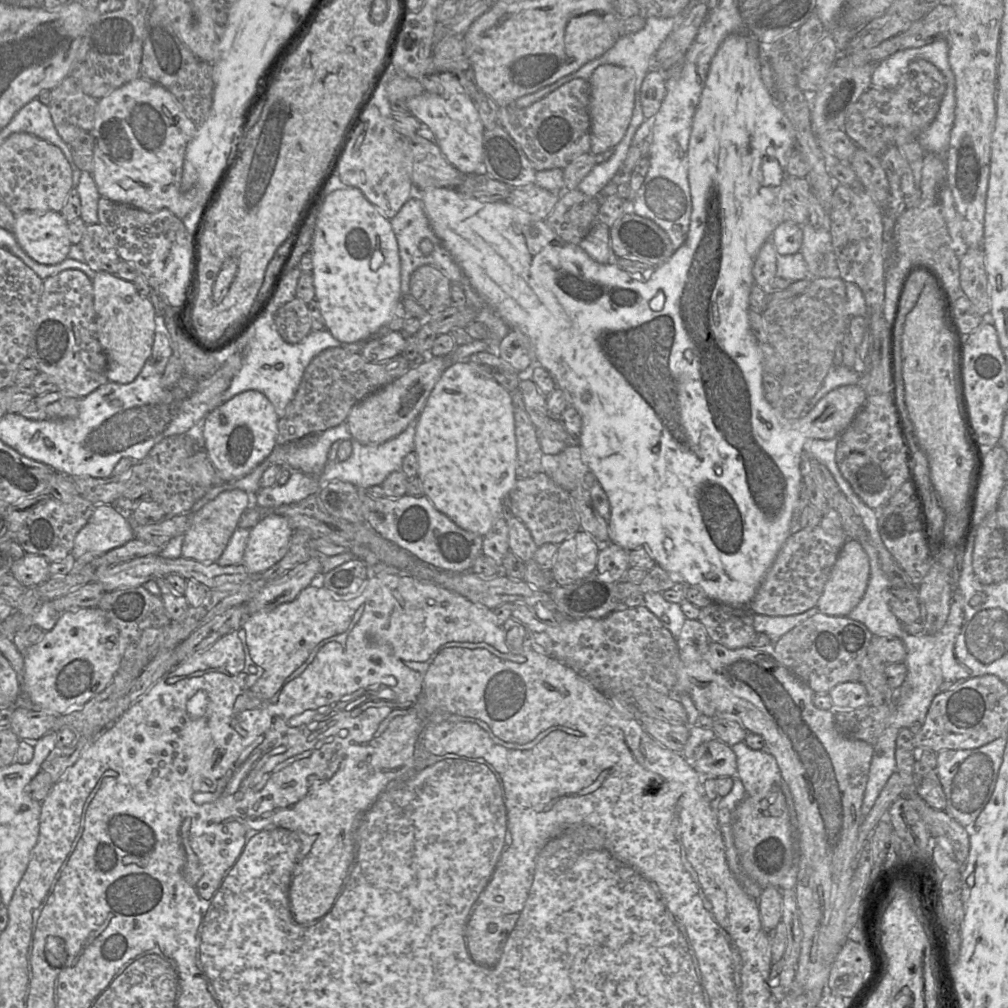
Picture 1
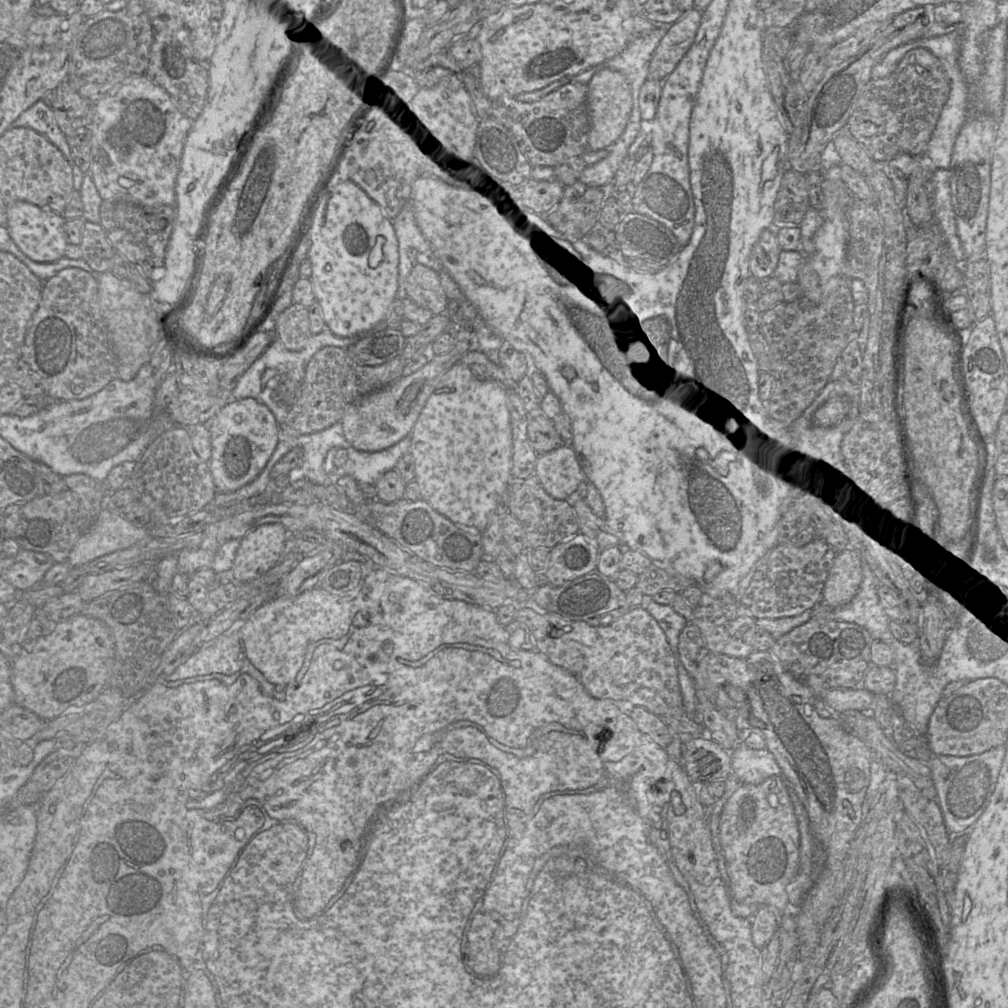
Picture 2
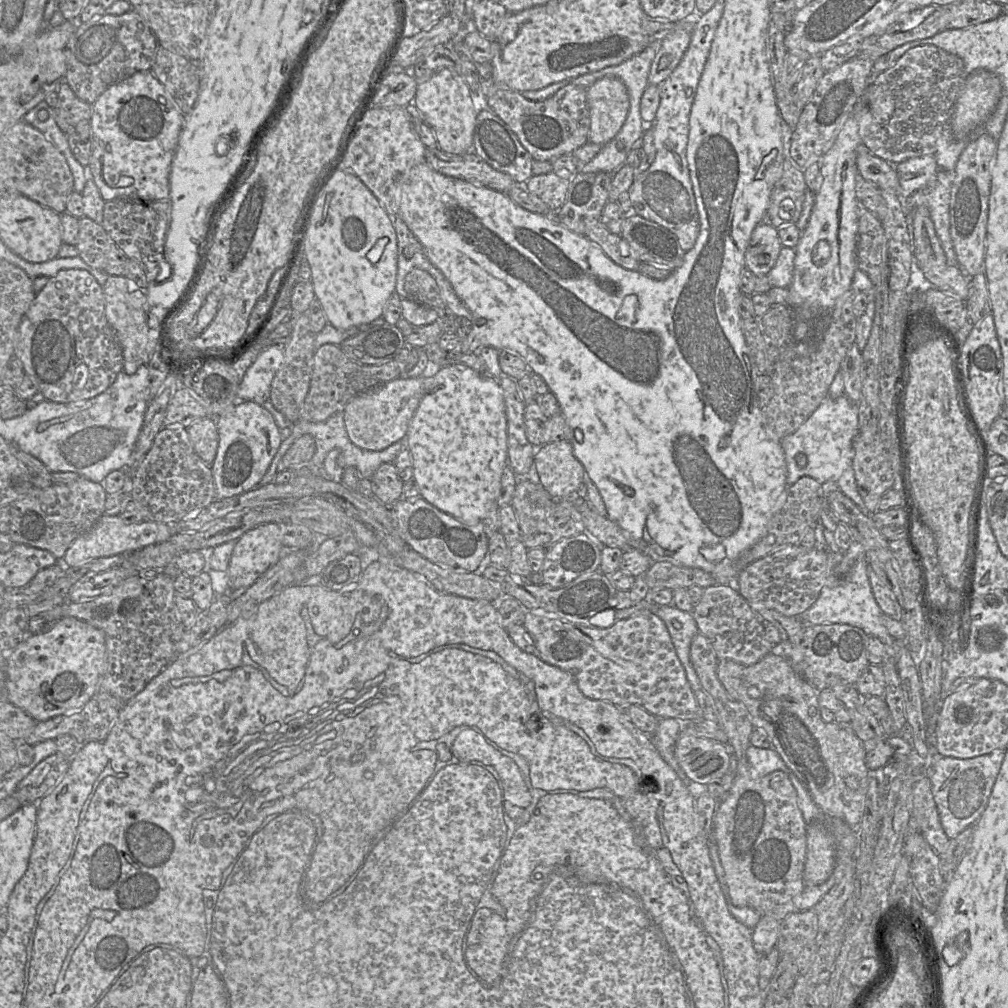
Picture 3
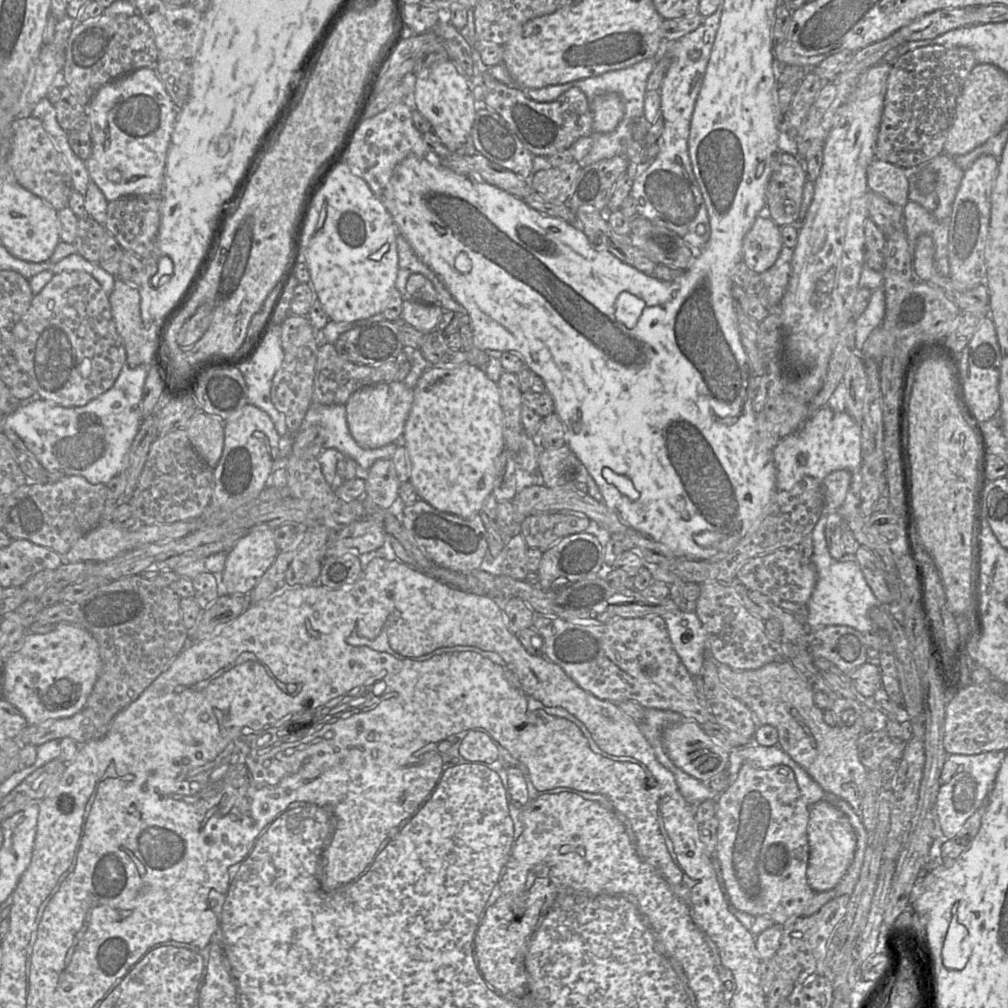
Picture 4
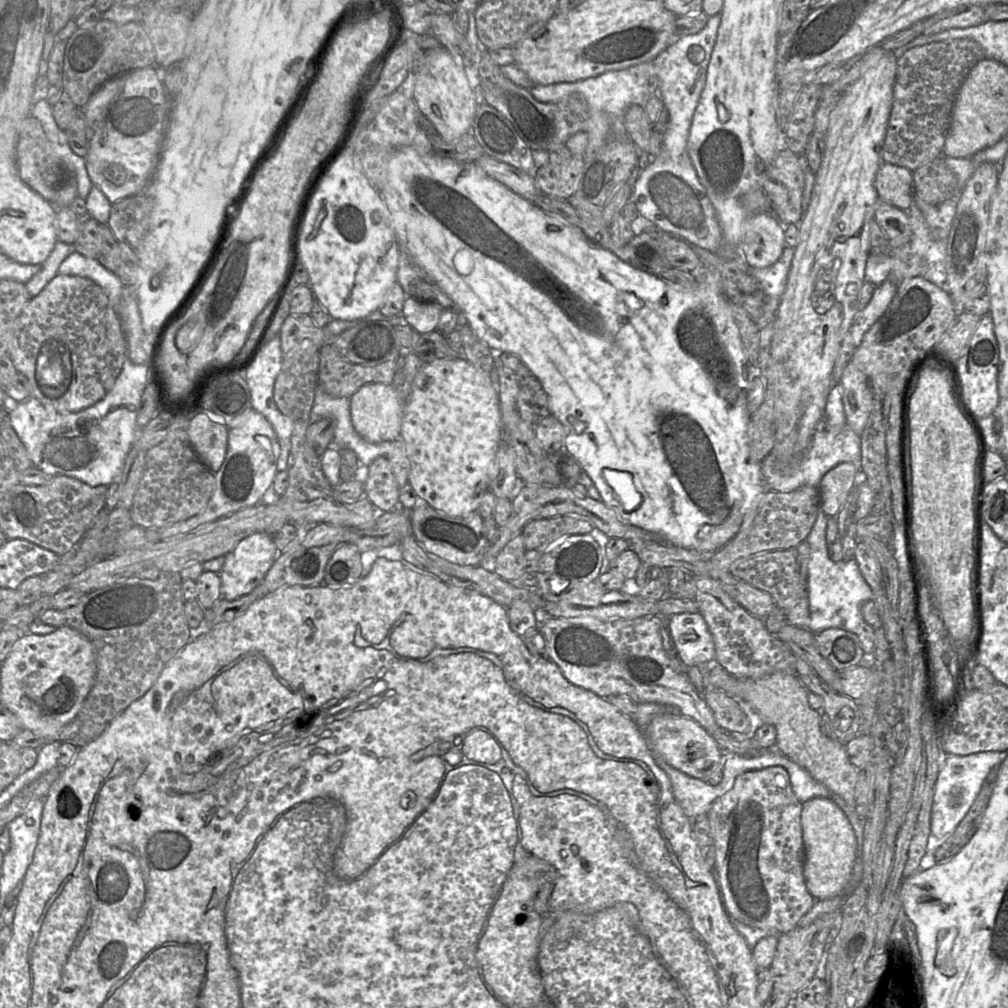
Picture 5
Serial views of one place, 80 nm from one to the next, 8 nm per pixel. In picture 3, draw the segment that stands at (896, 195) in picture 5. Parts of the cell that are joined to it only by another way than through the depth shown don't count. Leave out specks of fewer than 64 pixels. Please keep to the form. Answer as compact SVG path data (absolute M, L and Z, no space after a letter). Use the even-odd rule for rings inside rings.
M860 145L857 149L856 167L858 175L865 180L879 189L899 195L899 178L895 165L873 155L864 145Z

